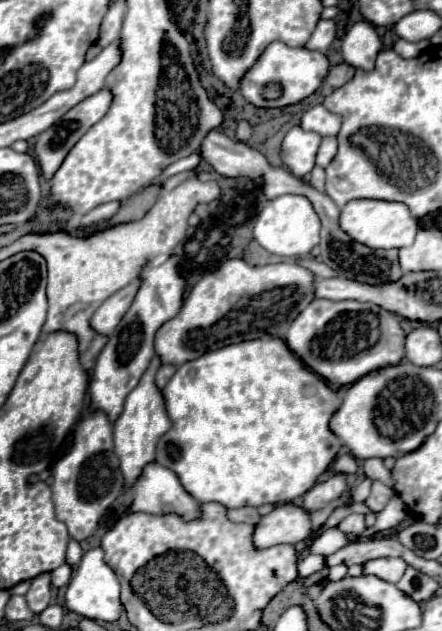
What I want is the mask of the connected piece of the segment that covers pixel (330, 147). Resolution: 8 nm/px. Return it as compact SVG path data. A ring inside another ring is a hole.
M322 138L322 144L320 144L318 156L316 156L316 164L326 168L330 164L330 160L336 156L336 152L338 152L336 138Z

